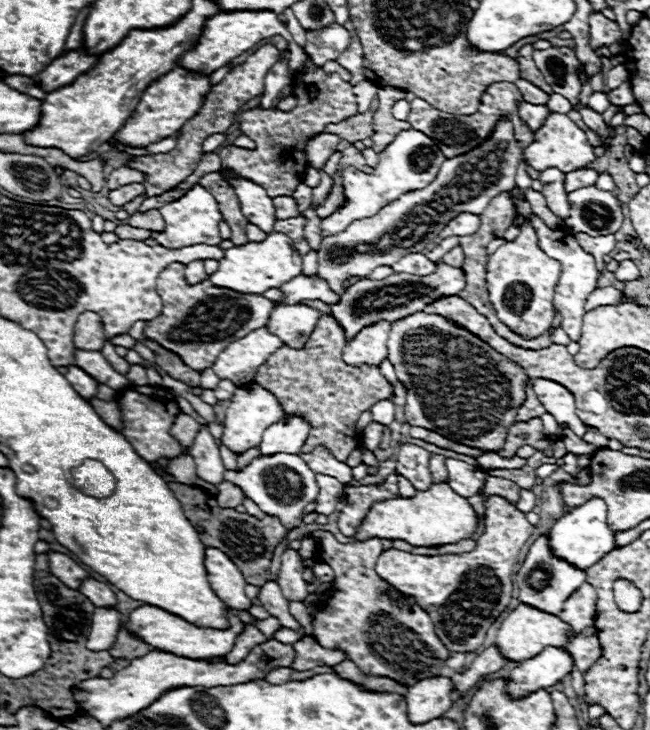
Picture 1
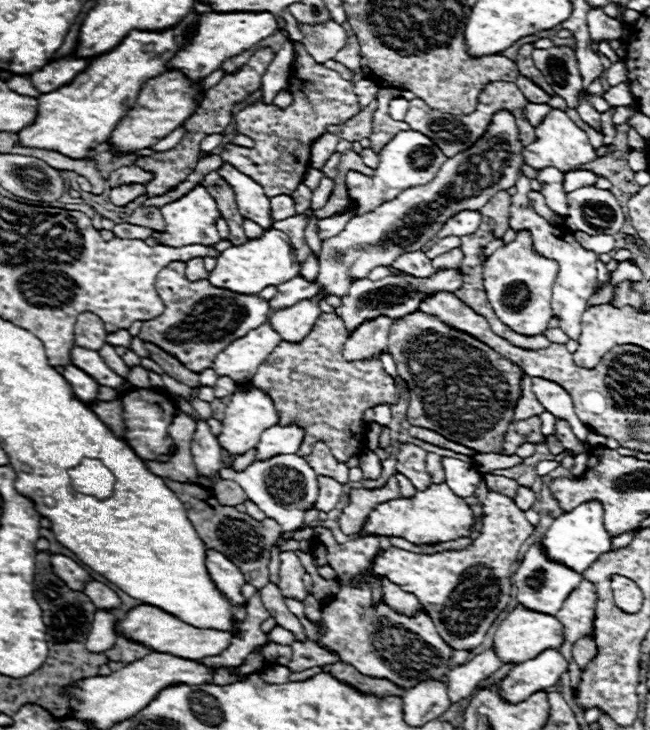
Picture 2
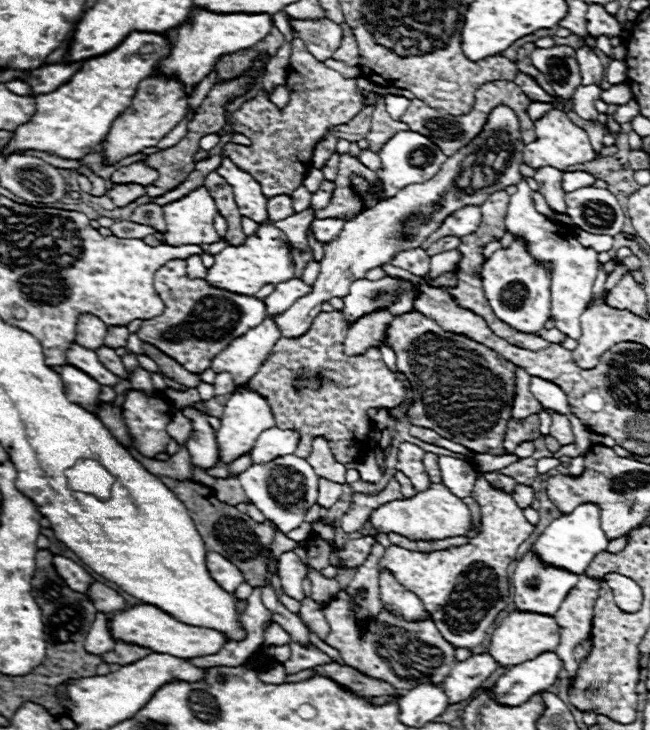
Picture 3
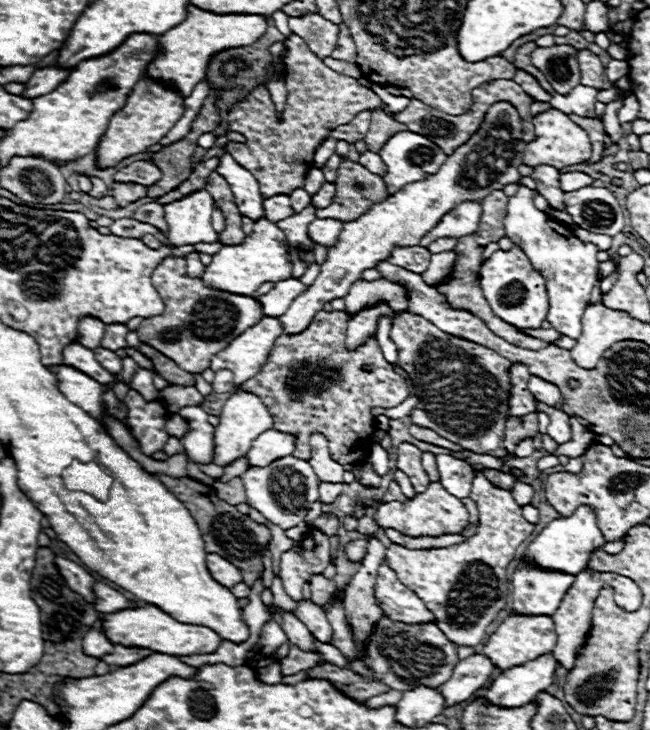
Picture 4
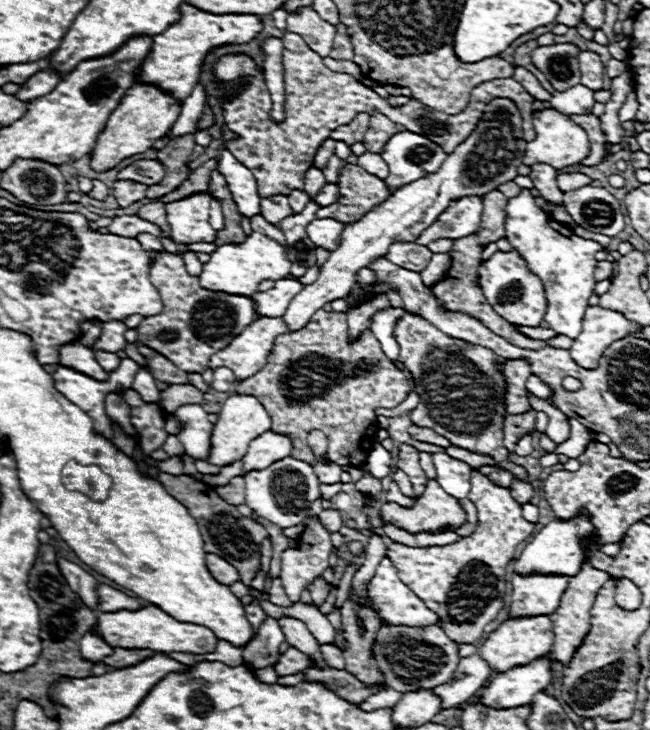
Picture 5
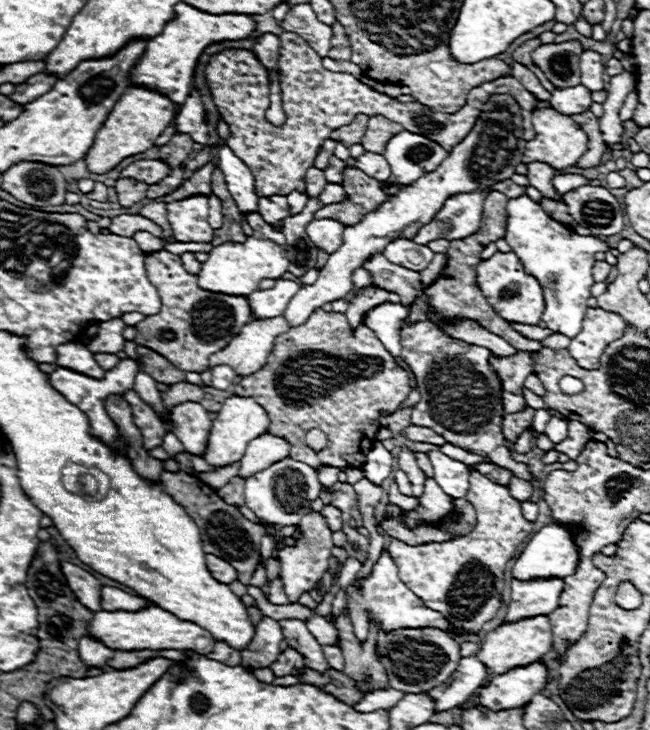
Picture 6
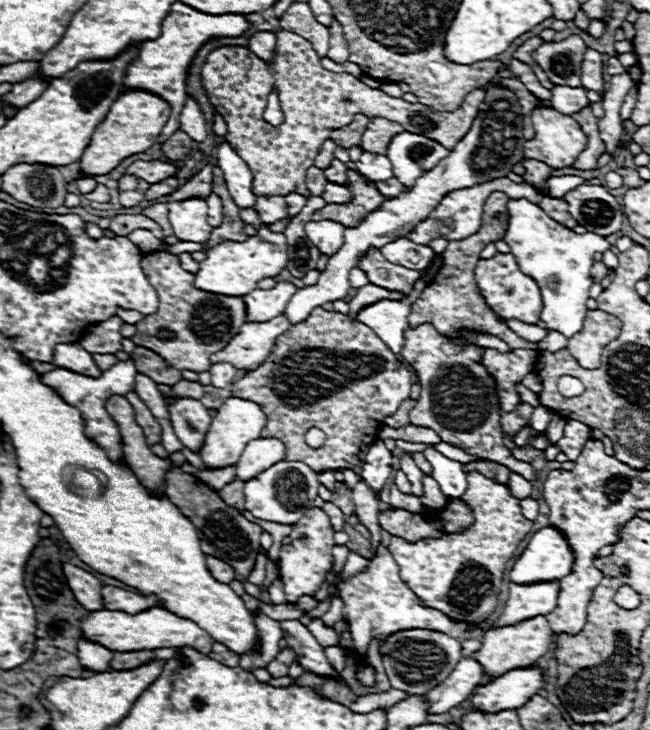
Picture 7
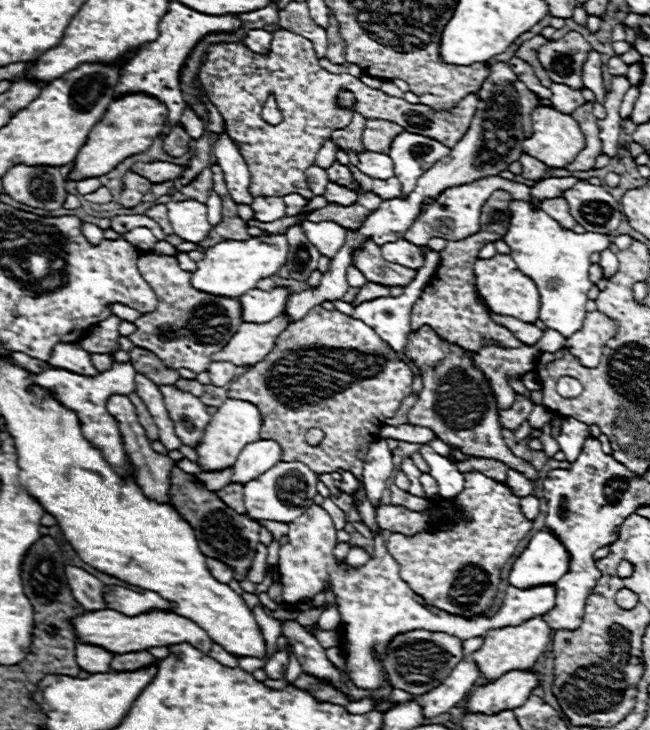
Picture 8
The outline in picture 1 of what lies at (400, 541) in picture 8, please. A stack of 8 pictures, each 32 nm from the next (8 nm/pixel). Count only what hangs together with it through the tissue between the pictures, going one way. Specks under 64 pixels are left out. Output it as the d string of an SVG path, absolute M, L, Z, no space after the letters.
M488 496L484 506L484 532L472 552L418 556L390 548L376 562L380 578L414 596L430 614L438 638L450 652L474 652L482 646L488 628L512 600L512 566L518 562L520 548L534 532L526 516L506 498Z

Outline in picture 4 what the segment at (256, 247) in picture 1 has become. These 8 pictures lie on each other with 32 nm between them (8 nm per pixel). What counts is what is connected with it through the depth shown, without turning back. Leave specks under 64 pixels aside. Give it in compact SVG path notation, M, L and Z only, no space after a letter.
M266 218L254 220L254 232L246 236L242 244L222 246L216 254L212 254L212 262L204 268L202 282L204 286L212 286L216 290L224 290L230 294L254 296L262 282L278 282L288 280L292 276L292 262L288 260L288 246L282 230L268 222Z

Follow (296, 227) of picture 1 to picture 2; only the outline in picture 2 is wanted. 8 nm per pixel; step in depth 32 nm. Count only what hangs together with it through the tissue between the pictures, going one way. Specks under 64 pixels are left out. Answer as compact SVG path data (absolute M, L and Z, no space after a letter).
M296 214L296 216L290 216L286 220L274 222L276 230L282 230L284 234L288 234L288 238L292 242L292 248L296 250L294 254L296 254L300 264L312 254L312 250L306 244L306 238L304 238L304 230L306 230L308 222L310 222L310 216L306 216L306 214Z

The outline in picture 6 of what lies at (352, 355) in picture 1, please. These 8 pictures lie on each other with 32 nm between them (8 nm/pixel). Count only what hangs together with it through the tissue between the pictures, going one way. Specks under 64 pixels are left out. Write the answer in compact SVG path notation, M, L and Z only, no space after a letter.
M366 286L362 290L358 290L358 294L348 302L348 322L352 326L358 326L360 324L360 316L364 312L368 312L370 308L382 304L388 300L388 294L384 288L378 288L378 286Z

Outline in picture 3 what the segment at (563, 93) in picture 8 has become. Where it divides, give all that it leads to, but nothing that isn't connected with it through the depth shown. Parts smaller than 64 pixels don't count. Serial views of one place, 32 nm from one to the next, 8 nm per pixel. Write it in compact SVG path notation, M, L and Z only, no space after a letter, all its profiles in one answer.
M580 86L576 92L574 92L574 96L572 96L572 100L568 102L568 100L564 100L564 98L560 98L560 96L554 96L556 100L554 100L554 106L556 108L564 108L566 112L570 112L570 110L574 110L580 118L584 118L584 120L598 120L598 112L596 112L596 108L594 108L594 102L596 102L596 98L600 96L600 92L602 92L602 88L600 86Z

